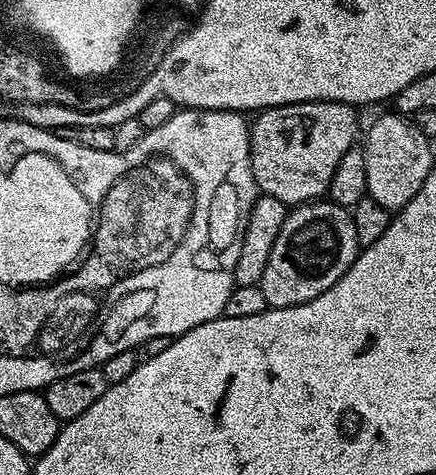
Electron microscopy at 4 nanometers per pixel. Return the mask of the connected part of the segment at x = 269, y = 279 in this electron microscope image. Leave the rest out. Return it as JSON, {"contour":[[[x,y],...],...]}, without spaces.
{"contour":[[[315,201],[287,210],[272,253],[268,253],[268,265],[264,265],[260,284],[267,308],[291,307],[320,297],[320,293],[332,289],[344,277],[359,250],[356,225],[352,225],[347,208],[329,201]]]}

